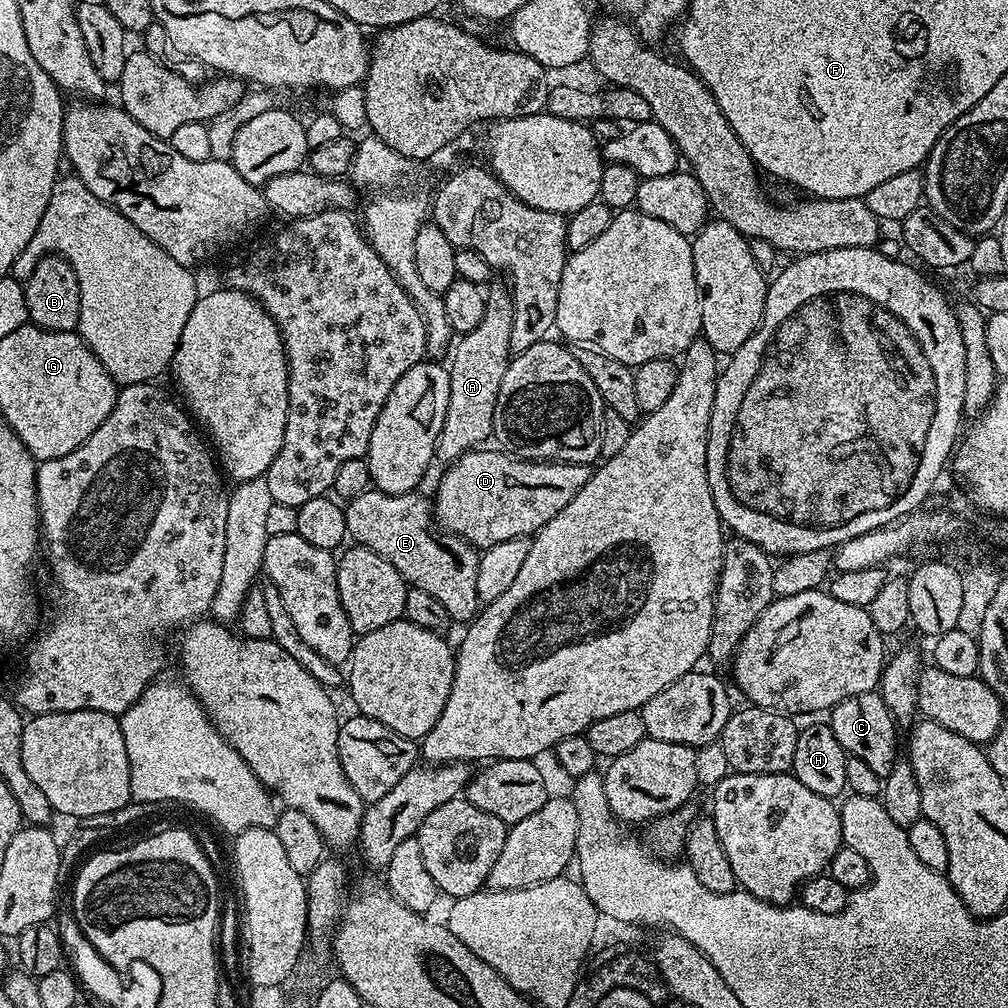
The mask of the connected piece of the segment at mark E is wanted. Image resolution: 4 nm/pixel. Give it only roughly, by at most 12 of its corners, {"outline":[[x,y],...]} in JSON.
{"outline":[[369,490],[346,530],[404,579],[476,619],[480,552],[432,533],[419,491]]}

